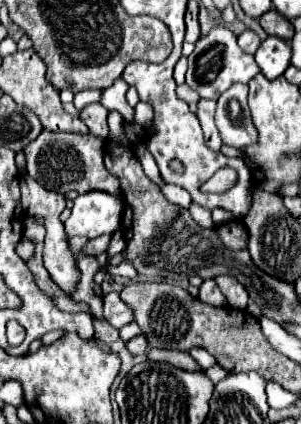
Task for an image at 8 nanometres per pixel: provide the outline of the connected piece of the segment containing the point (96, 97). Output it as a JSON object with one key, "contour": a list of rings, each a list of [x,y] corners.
{"contour":[[[83,90],[83,92],[77,92],[73,104],[75,104],[77,110],[81,110],[83,106],[87,106],[91,102],[99,102],[101,94],[103,94],[103,90]]]}

